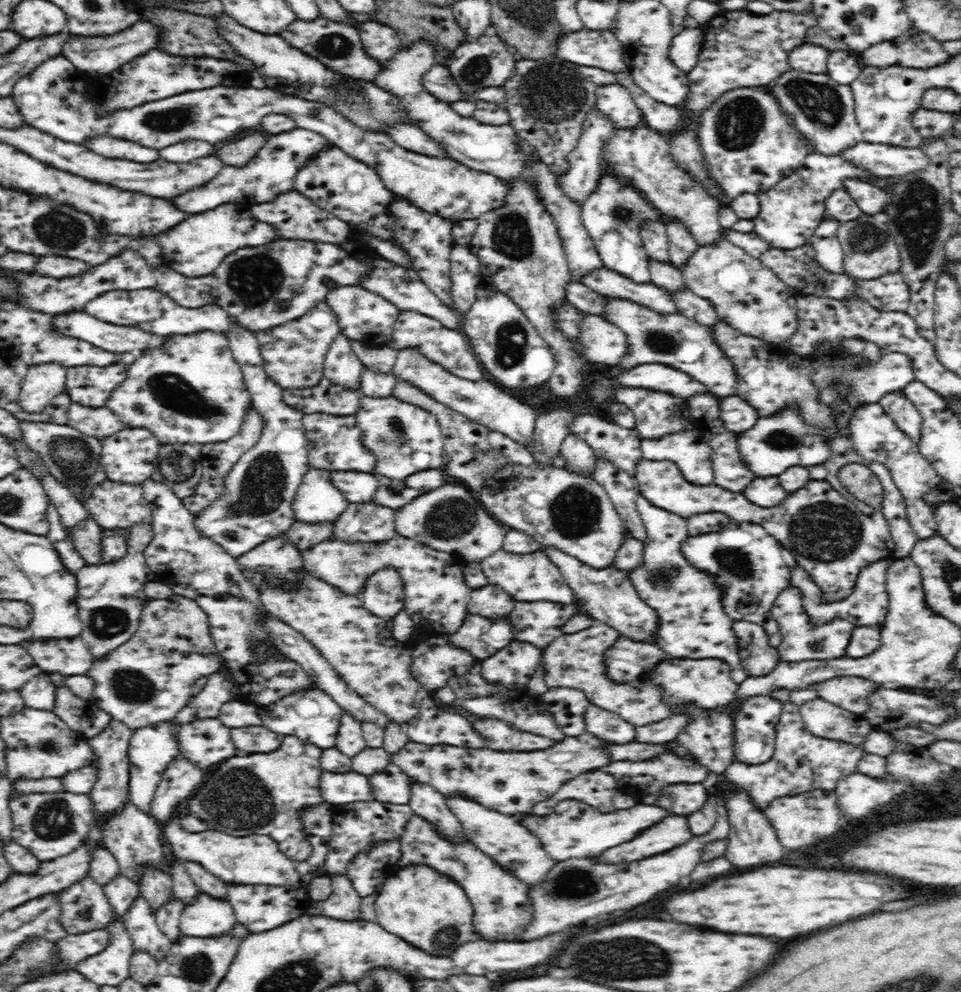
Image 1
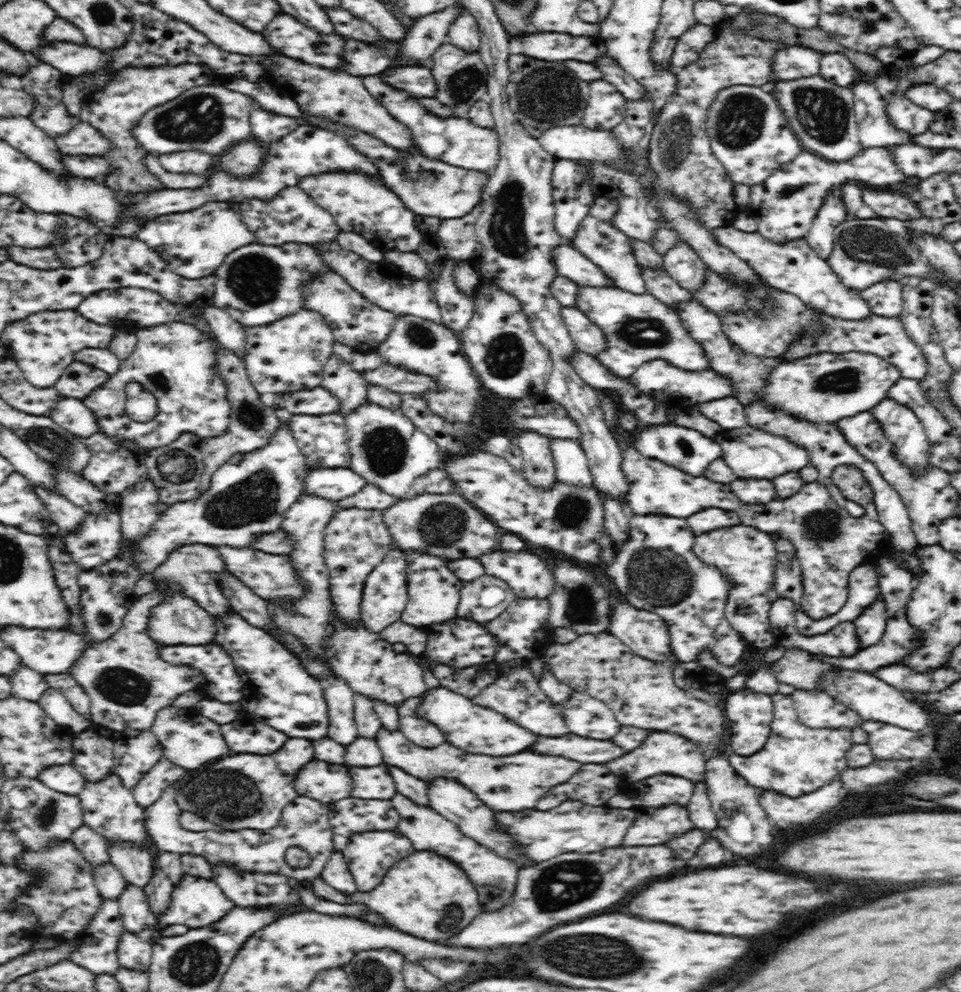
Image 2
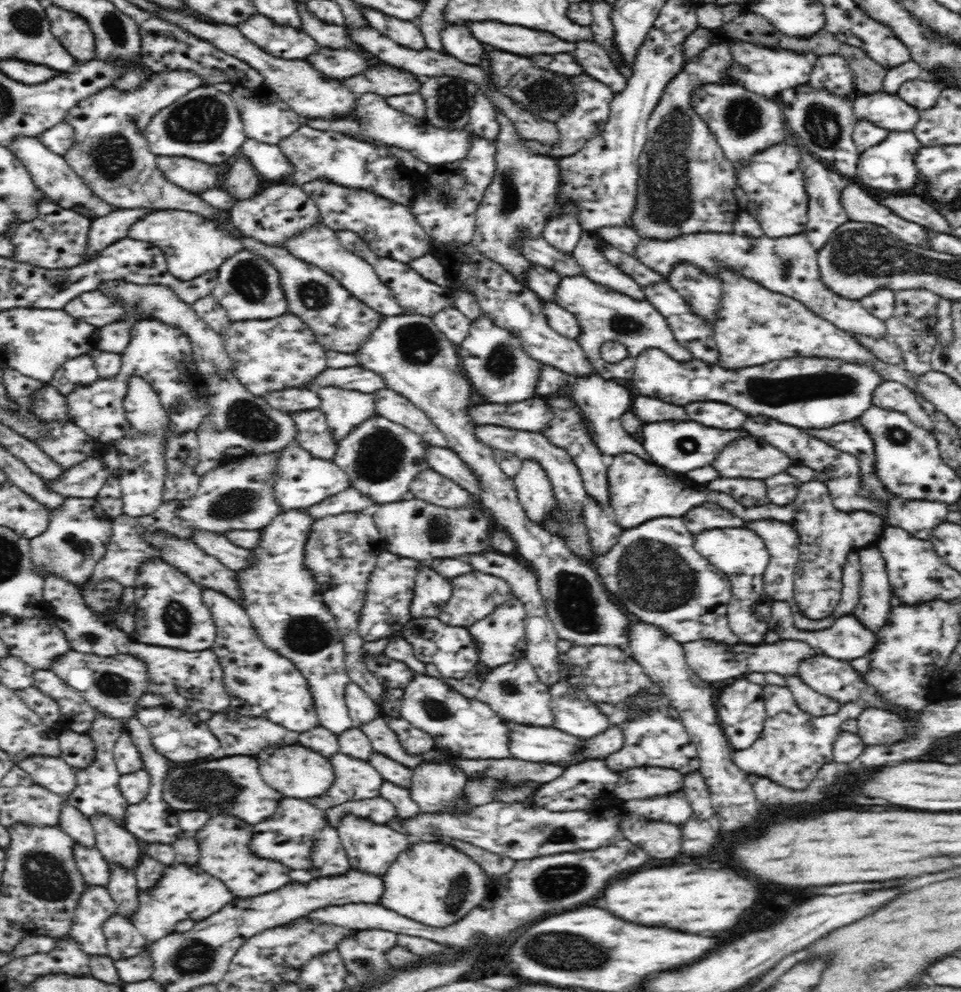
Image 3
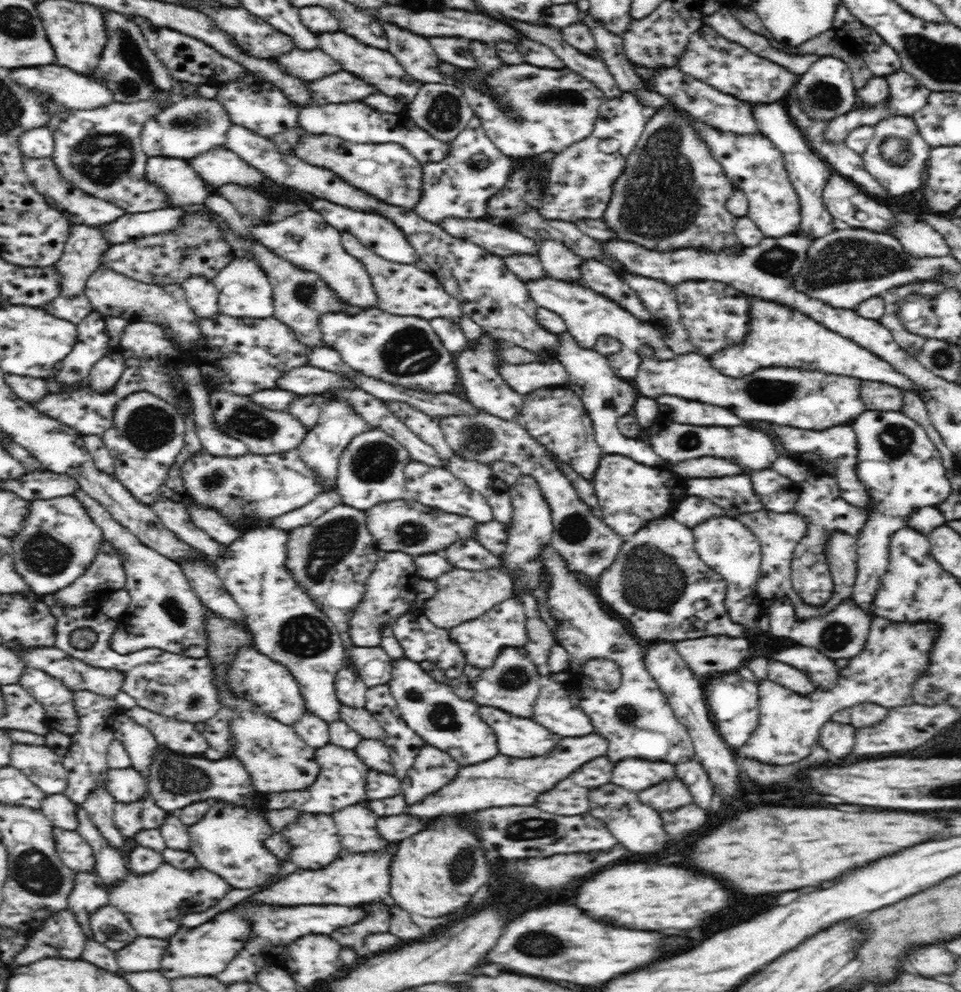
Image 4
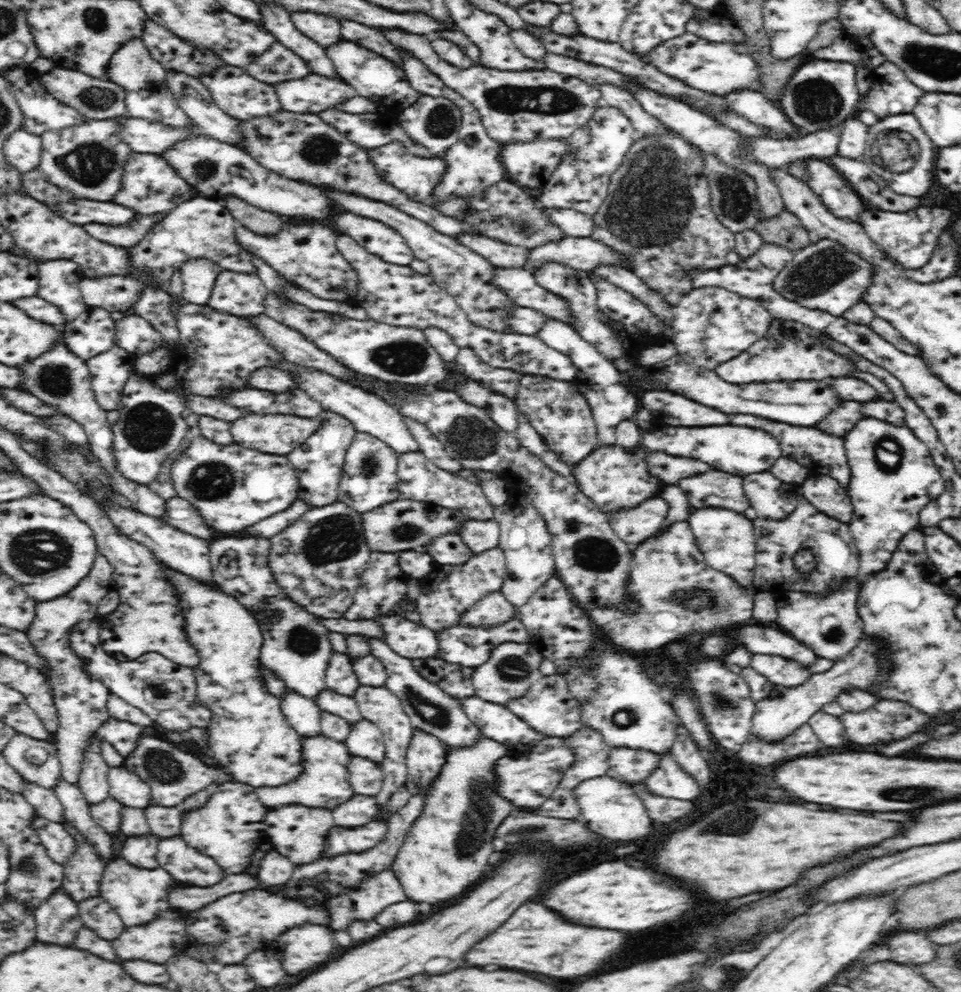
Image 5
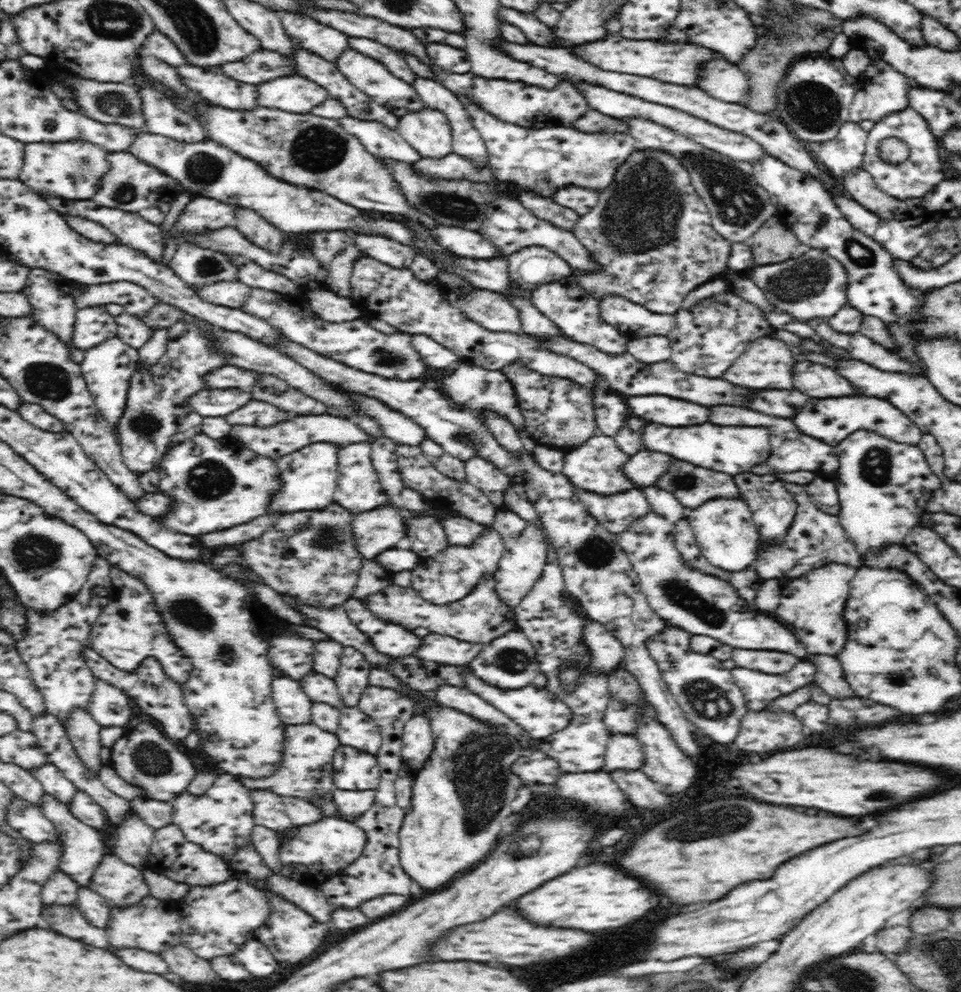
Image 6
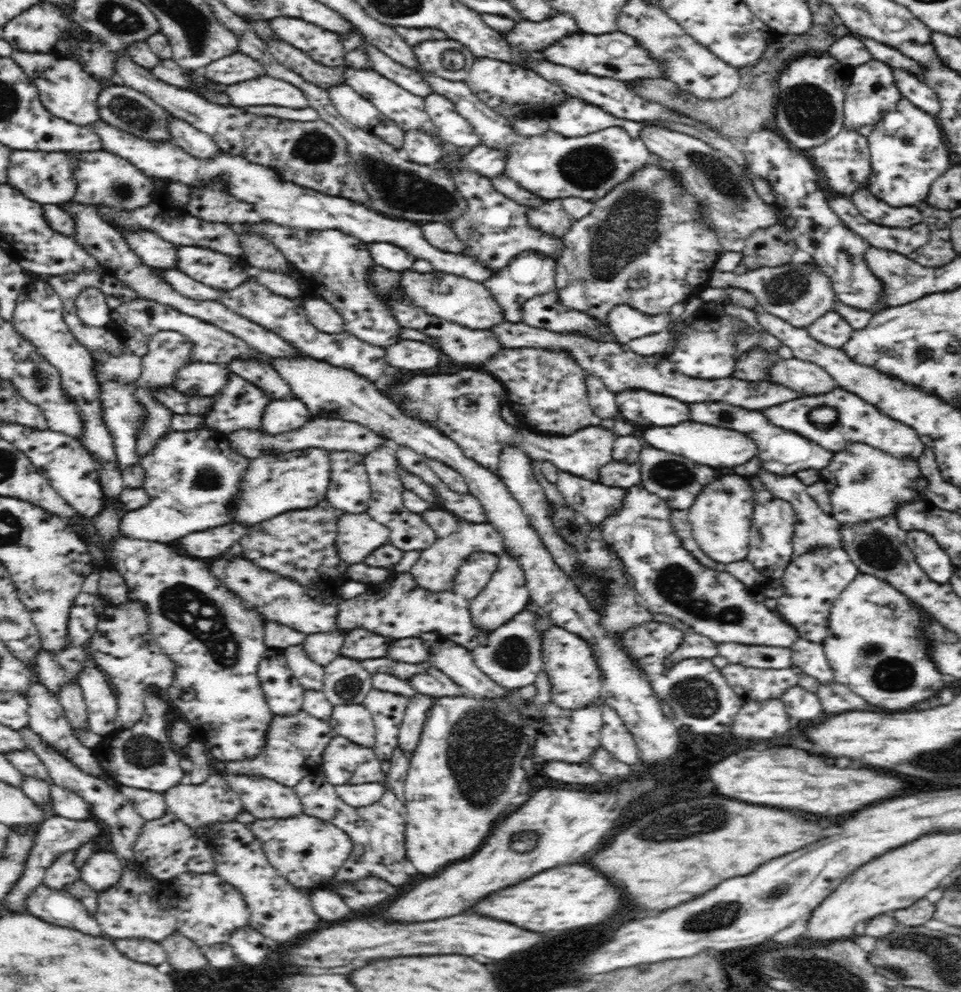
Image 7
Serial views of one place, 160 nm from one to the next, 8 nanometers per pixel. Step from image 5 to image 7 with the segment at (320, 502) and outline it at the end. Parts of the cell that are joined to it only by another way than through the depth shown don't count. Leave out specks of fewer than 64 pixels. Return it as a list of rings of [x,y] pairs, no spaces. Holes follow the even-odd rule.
[[[308,448],[296,452],[286,452],[282,456],[260,456],[256,460],[250,460],[250,468],[246,468],[246,474],[242,474],[240,494],[232,502],[232,522],[252,526],[256,522],[274,518],[278,514],[290,512],[290,510],[302,510],[312,508],[326,496],[326,488],[330,484],[330,460],[328,452],[320,448]]]

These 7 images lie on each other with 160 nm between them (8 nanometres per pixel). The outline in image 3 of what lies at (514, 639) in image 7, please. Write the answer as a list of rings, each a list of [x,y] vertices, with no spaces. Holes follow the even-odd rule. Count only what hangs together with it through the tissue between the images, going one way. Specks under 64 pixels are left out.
[[[525,657],[491,668],[484,677],[475,698],[484,701],[504,720],[530,724],[530,726],[552,726],[554,724],[549,686],[538,680],[535,668]]]

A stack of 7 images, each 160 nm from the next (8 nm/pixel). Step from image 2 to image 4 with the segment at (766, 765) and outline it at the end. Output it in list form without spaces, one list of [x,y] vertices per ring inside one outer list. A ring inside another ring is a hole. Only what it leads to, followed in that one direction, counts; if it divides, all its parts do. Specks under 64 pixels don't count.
[[[872,617],[871,619],[872,626],[870,626],[870,632],[867,634],[868,638],[866,638],[866,646],[864,646],[863,651],[858,654],[858,656],[853,656],[849,659],[848,666],[840,669],[839,677],[835,680],[835,685],[832,685],[828,689],[814,689],[809,695],[800,695],[789,688],[786,688],[780,684],[776,684],[775,682],[768,682],[768,680],[764,680],[758,688],[760,688],[759,694],[759,716],[758,718],[758,726],[754,729],[754,732],[751,732],[749,739],[744,743],[744,746],[738,750],[738,754],[742,756],[742,758],[756,758],[756,760],[760,760],[760,762],[766,762],[766,764],[792,764],[792,762],[796,762],[796,760],[802,760],[802,758],[806,758],[810,752],[812,752],[812,747],[814,745],[820,745],[819,742],[819,734],[820,727],[825,723],[831,720],[831,716],[834,712],[838,712],[838,710],[849,709],[853,707],[855,704],[862,703],[874,703],[884,708],[891,709],[897,706],[914,704],[914,700],[912,700],[912,696],[910,696],[912,692],[912,686],[914,684],[914,678],[918,676],[918,674],[922,674],[924,670],[926,670],[926,664],[930,662],[928,658],[930,658],[930,648],[932,648],[934,638],[938,636],[936,632],[938,632],[938,626],[934,624],[934,622],[912,622],[912,624],[894,624],[894,622],[888,622],[888,620],[882,620],[882,618]]]

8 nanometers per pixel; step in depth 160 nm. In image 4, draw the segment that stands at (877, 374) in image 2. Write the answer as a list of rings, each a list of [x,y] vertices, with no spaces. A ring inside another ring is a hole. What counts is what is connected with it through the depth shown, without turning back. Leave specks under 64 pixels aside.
[[[640,348],[642,364],[636,376],[638,392],[648,398],[658,398],[662,394],[680,396],[686,400],[698,400],[704,404],[714,404],[728,408],[742,420],[766,420],[772,424],[822,430],[830,426],[842,425],[846,420],[862,414],[865,406],[858,390],[860,378],[826,374],[819,370],[802,370],[801,368],[760,368],[746,378],[730,378],[720,374],[710,366],[704,356],[682,354],[672,360],[654,360],[650,348]]]

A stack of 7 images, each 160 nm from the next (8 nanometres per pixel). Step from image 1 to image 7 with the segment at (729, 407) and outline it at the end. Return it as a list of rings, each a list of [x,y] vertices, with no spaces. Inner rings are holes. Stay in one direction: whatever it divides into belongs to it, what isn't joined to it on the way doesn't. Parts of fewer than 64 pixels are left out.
[[[646,390],[618,392],[616,404],[621,419],[636,426],[674,426],[690,420],[690,410],[684,402]]]

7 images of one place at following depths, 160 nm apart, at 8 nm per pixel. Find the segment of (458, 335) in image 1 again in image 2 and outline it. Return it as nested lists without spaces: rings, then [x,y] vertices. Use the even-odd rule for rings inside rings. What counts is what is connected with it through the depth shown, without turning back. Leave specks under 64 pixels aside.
[[[414,315],[398,316],[393,330],[374,350],[390,366],[399,366],[418,374],[427,374],[437,382],[435,392],[422,393],[419,397],[428,408],[448,422],[470,424],[476,412],[476,403],[485,392],[483,384],[475,375],[472,365],[462,352],[457,333],[443,324],[437,324]]]

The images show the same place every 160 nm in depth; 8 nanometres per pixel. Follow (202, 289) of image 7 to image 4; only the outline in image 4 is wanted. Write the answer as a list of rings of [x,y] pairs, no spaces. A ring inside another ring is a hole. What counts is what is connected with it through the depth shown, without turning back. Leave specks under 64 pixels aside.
[[[235,257],[211,280],[218,291],[219,312],[234,318],[268,318],[274,314],[273,290],[267,274],[256,260]]]

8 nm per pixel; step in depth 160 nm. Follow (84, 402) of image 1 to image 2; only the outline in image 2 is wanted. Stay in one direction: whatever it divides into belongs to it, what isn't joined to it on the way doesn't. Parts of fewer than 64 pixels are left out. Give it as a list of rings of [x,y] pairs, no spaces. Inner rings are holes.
[[[74,360],[64,369],[55,387],[60,390],[59,394],[63,397],[81,401],[110,377],[110,374],[95,366]]]

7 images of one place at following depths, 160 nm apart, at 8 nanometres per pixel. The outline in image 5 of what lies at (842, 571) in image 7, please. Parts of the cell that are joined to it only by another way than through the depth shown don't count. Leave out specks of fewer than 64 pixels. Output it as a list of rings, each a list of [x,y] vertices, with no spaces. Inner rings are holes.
[[[852,577],[844,579],[834,592],[826,596],[806,592],[779,593],[780,608],[776,622],[784,632],[790,632],[796,640],[804,642],[818,657],[834,661],[843,659],[864,638],[862,619],[857,611],[859,590],[858,580]]]

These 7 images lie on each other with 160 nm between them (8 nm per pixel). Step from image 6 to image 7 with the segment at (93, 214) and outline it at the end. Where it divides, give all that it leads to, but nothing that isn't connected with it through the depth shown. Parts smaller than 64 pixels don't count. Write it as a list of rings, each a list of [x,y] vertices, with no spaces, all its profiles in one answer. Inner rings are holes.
[[[128,230],[122,232],[122,237],[130,249],[134,251],[144,264],[151,266],[153,269],[172,269],[176,266],[178,260],[177,246],[154,236],[155,232],[149,230]]]

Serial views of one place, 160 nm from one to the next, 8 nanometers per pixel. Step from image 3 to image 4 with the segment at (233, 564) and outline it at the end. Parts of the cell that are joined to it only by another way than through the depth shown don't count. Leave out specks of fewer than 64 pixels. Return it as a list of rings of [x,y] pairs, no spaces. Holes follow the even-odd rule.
[[[160,496],[157,498],[155,504],[152,504],[153,511],[158,516],[158,519],[170,530],[174,535],[178,536],[178,539],[183,542],[188,542],[190,547],[200,550],[200,553],[204,552],[204,556],[220,556],[224,554],[225,546],[220,546],[218,542],[214,541],[206,532],[198,529],[198,526],[192,524],[190,517],[184,504],[176,502]]]

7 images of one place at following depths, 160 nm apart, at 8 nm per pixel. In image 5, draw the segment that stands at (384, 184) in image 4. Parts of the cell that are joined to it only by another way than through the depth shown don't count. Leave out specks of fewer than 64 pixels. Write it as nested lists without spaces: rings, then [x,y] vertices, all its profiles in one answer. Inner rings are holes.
[[[390,142],[390,144],[368,150],[368,152],[370,152],[372,162],[376,162],[378,172],[382,174],[382,178],[386,182],[394,184],[398,191],[406,192],[406,195],[410,196],[414,201],[427,202],[445,174],[446,161],[442,161],[442,156],[420,158],[410,154],[404,148],[405,146],[402,146],[399,142]]]

